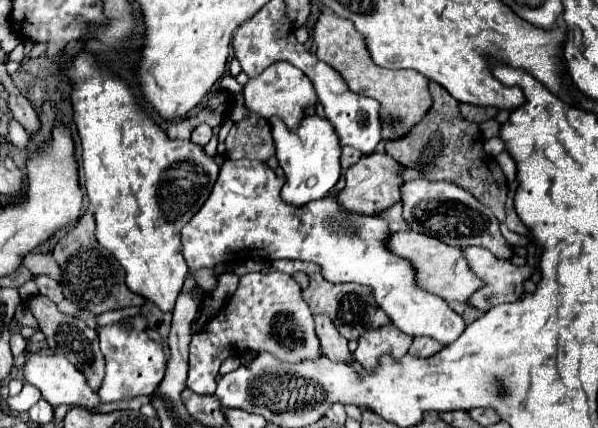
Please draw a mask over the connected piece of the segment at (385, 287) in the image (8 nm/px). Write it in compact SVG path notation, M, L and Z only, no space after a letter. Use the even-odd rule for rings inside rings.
M225 159L219 177L211 189L211 195L199 209L199 213L183 227L181 245L183 257L189 265L189 271L195 273L199 269L211 269L217 263L233 261L243 263L247 259L301 259L313 261L321 265L323 277L331 283L347 283L355 281L361 285L373 287L373 297L381 305L381 309L389 315L393 325L411 337L431 337L441 345L451 345L465 329L463 319L437 295L427 293L425 289L413 283L413 267L409 261L393 255L385 247L385 237L389 235L387 223L379 217L361 217L347 213L339 207L337 195L325 197L303 207L293 207L281 201L279 191L283 187L283 177L279 179L263 161L249 161L249 159Z

